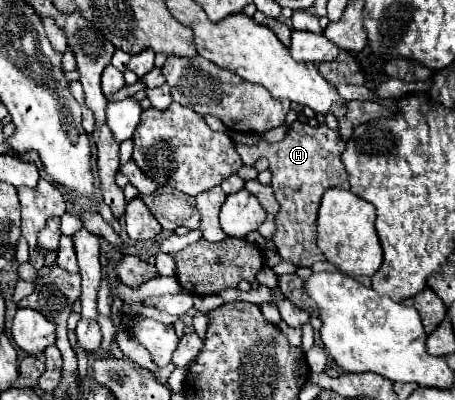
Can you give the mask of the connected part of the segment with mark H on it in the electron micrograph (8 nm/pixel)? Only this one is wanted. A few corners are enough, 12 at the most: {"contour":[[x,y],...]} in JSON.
{"contour":[[295,121],[285,139],[235,143],[269,159],[281,205],[273,241],[297,267],[325,261],[315,241],[327,189],[349,189],[345,141]]}

